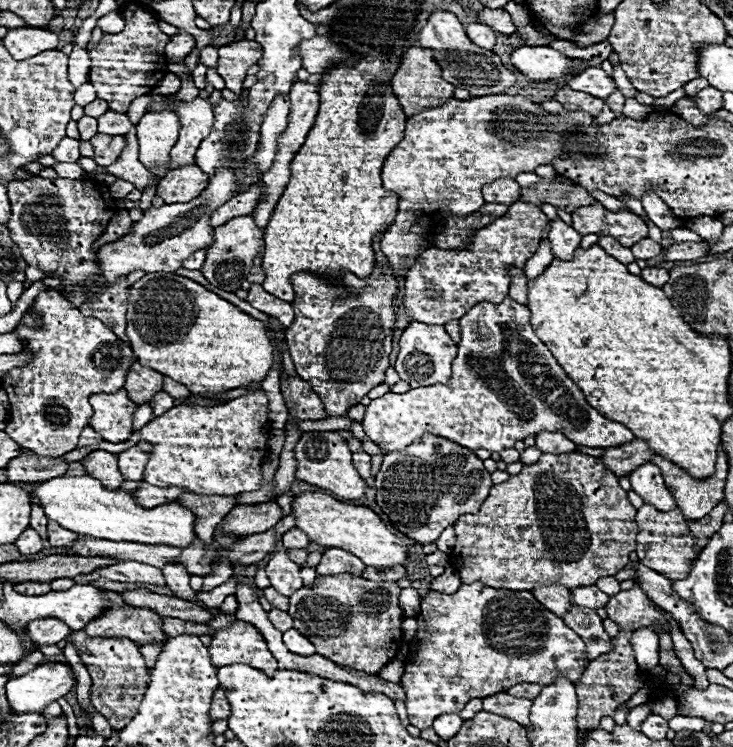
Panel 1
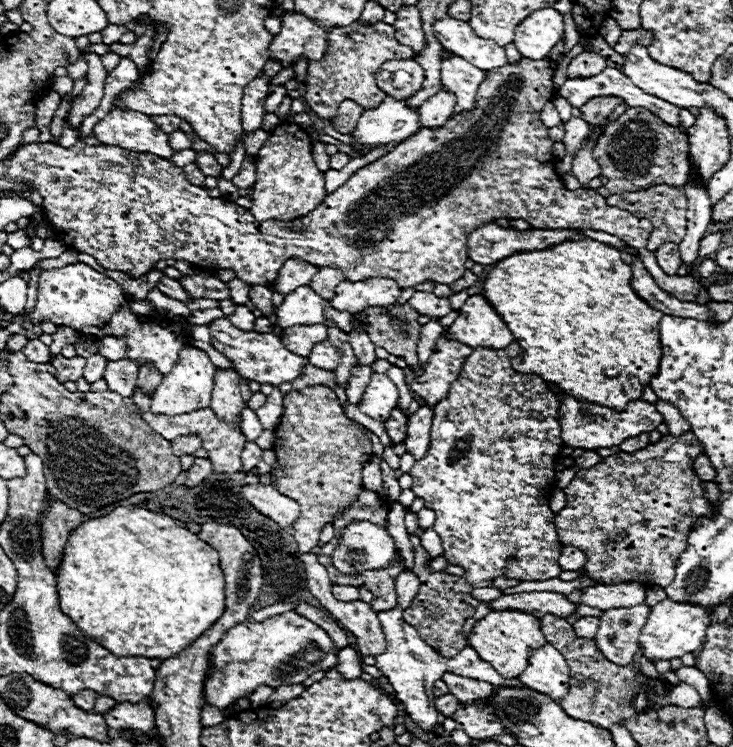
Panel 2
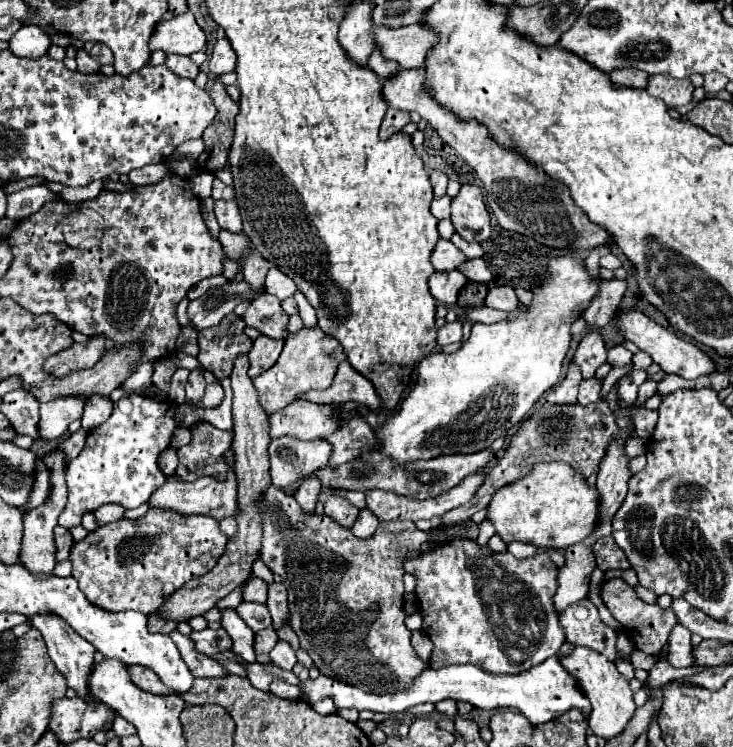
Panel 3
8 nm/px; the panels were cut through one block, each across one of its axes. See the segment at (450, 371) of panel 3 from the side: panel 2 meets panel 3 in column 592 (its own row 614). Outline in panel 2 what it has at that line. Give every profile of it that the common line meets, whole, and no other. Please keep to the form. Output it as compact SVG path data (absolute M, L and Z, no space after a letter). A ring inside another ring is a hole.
M286 612L286 614L276 614L272 618L266 618L264 622L242 622L236 624L228 630L226 636L222 636L220 644L212 648L210 662L216 664L216 670L210 678L206 678L204 684L204 702L216 708L226 708L234 700L252 694L254 688L260 684L268 684L272 688L278 688L282 684L300 684L314 672L334 668L338 664L338 648L332 642L332 638L314 622L308 618L296 614L296 612Z

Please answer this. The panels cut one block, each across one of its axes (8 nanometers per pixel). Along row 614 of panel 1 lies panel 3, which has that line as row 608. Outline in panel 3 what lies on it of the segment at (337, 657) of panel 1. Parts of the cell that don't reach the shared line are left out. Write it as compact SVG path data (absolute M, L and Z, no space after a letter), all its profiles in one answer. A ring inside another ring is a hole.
M270 486L258 508L264 516L262 560L282 578L290 602L290 626L300 636L300 646L310 654L316 668L324 676L338 678L350 686L372 694L398 694L402 686L410 686L410 678L422 674L428 664L416 654L410 644L410 630L404 626L404 560L420 554L422 544L428 542L428 532L422 532L414 522L380 522L374 536L368 540L354 538L354 534L334 522L330 516L304 516L294 498L280 488ZM328 600L340 604L340 610L328 610ZM318 634L350 634L346 642L330 642Z

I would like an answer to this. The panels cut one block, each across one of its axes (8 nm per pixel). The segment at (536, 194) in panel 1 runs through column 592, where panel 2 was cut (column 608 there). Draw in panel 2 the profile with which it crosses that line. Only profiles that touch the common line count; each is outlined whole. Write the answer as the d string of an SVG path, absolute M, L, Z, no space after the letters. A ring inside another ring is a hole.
M658 184L652 186L644 192L626 192L626 194L612 194L610 198L606 198L608 204L614 204L616 208L626 208L628 212L634 212L634 216L642 216L648 218L654 226L652 234L650 234L650 242L648 242L648 250L656 252L656 248L664 242L674 242L680 244L686 236L686 196L680 188L674 186L666 186L666 184Z

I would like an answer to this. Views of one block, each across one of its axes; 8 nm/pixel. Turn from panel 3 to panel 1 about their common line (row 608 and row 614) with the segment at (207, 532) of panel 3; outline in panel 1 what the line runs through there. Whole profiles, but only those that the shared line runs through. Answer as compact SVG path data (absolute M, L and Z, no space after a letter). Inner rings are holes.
M106 590L106 596L114 602L114 606L84 628L88 636L122 636L142 646L168 638L160 628L162 618L156 612L130 606L122 600L120 594L110 590Z

